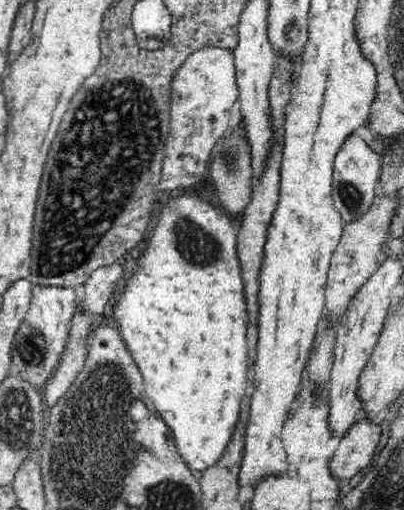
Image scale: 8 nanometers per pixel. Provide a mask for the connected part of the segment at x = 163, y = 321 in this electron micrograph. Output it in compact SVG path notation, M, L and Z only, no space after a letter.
M184 195L178 197L175 201L169 201L166 207L161 211L158 220L158 227L154 230L152 240L146 242L142 256L139 260L136 274L129 280L120 301L118 301L113 310L113 316L110 319L115 321L122 332L122 337L128 351L136 360L144 378L144 389L146 397L154 403L158 409L160 417L168 425L168 429L173 435L176 443L177 452L182 456L185 464L192 471L203 473L216 465L220 457L226 453L226 449L233 441L232 435L236 430L236 425L240 423L243 405L247 403L252 382L252 367L254 365L254 354L252 353L247 333L250 325L250 312L248 312L248 299L244 295L244 282L242 282L242 268L240 267L240 258L238 258L238 227L234 221L224 214L224 210L212 208L208 203L194 197L194 195Z

